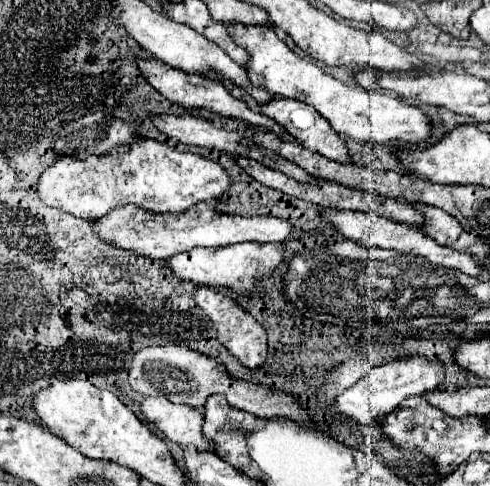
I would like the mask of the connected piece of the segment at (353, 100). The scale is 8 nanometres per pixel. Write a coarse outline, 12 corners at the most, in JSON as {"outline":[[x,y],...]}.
{"outline":[[227,23],[255,87],[355,141],[421,143],[419,107],[333,79],[273,27]]}

